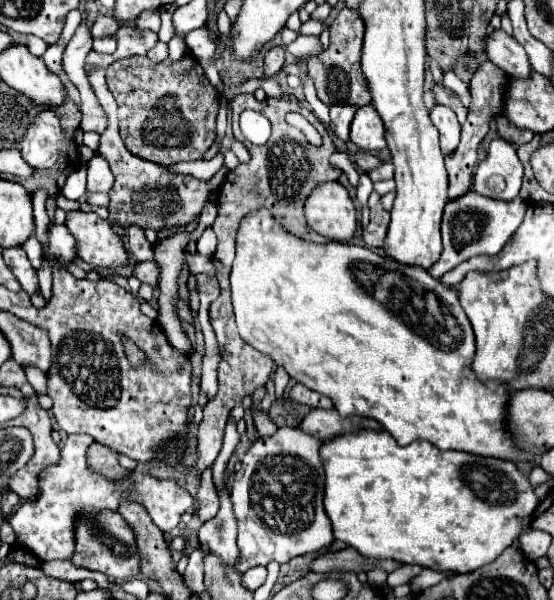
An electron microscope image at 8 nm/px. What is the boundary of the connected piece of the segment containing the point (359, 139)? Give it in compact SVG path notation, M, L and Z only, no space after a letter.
M373 106L357 108L351 124L351 142L365 152L383 150L387 146L385 126L381 118L377 118L377 112L373 110Z

